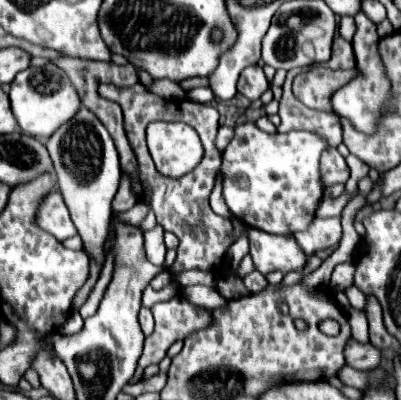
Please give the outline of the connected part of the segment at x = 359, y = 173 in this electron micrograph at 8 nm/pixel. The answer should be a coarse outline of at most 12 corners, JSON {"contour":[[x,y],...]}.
{"contour":[[352,154],[346,157],[350,180],[346,192],[355,192],[357,183],[370,167]]}

